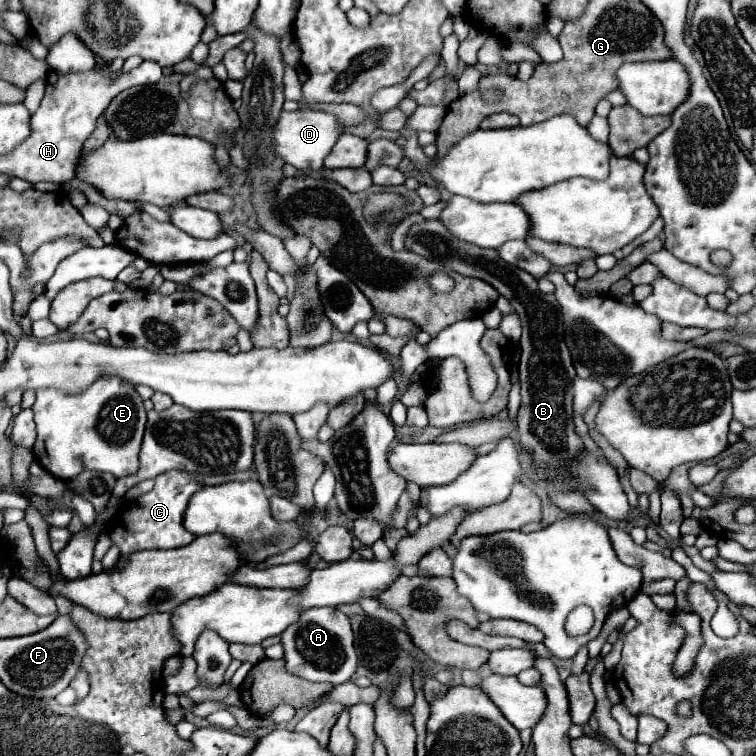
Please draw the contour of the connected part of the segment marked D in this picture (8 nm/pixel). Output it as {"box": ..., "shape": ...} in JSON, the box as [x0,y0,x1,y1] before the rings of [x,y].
{"box":[275,109,345,171],"shape":[[[299,109],[295,113],[283,111],[279,117],[279,125],[275,127],[275,153],[285,159],[285,163],[291,163],[297,169],[311,169],[319,171],[323,167],[325,157],[331,153],[337,139],[343,135],[345,125],[339,123],[339,119],[325,111],[313,111],[313,109]]]}

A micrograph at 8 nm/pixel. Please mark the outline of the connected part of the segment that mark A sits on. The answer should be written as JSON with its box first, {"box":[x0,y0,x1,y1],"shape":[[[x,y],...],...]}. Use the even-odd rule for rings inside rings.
{"box":[281,607,357,685],"shape":[[[321,607],[321,609],[303,611],[299,623],[283,631],[281,639],[283,639],[281,643],[285,649],[287,671],[307,681],[323,679],[331,685],[341,685],[341,683],[347,683],[357,671],[357,653],[353,647],[351,621],[339,609]]]}

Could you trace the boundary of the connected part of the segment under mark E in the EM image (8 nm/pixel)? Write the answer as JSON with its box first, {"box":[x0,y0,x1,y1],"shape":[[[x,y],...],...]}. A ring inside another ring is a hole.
{"box":[33,375,147,481],"shape":[[[103,375],[79,395],[65,395],[55,389],[39,389],[33,411],[37,423],[37,441],[33,445],[33,453],[37,461],[43,465],[43,469],[47,469],[57,479],[69,481],[83,469],[113,473],[115,477],[127,477],[139,469],[139,449],[143,441],[147,413],[143,407],[143,399],[135,391],[135,387],[123,381],[121,377]]]}

